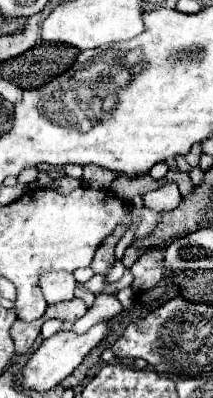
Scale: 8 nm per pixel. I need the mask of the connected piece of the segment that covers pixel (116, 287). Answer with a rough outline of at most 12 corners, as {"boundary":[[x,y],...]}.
{"boundary":[[128,268],[123,277],[108,285],[100,293],[111,294],[132,287],[133,276]]}

